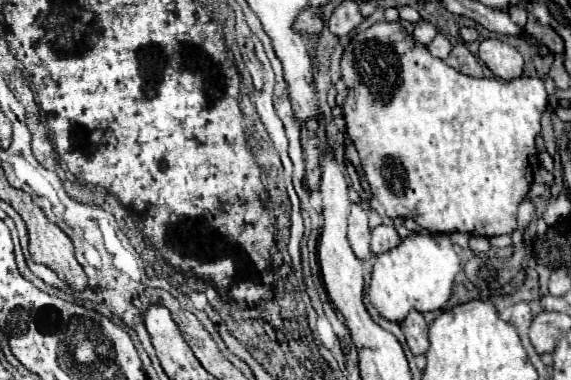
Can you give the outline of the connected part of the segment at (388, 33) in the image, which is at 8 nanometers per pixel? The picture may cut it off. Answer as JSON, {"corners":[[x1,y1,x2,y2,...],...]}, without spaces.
{"corners":[[374,23,370,29,358,33,352,37,350,45,344,49,342,55,342,79,346,81,348,87,348,99,344,103,344,119,348,127,348,135,352,143,358,149,362,169,366,173,366,179,370,183,370,191,374,199,384,207,386,215,390,219,402,217,408,219,424,219,428,223,428,231,440,231,440,233,470,233,470,235,482,235,482,237,494,237,494,235,512,235,516,229,516,213,518,205,526,197,526,193,532,187,532,175,534,167,538,167,538,149,534,145,536,137,530,137,530,129,540,127,540,115,544,113,546,107,546,89,544,81,536,77,518,77,512,81,502,81,502,79,474,79,468,75,462,75,448,67,442,59,436,59,428,53,428,49,412,39,398,23]]}

